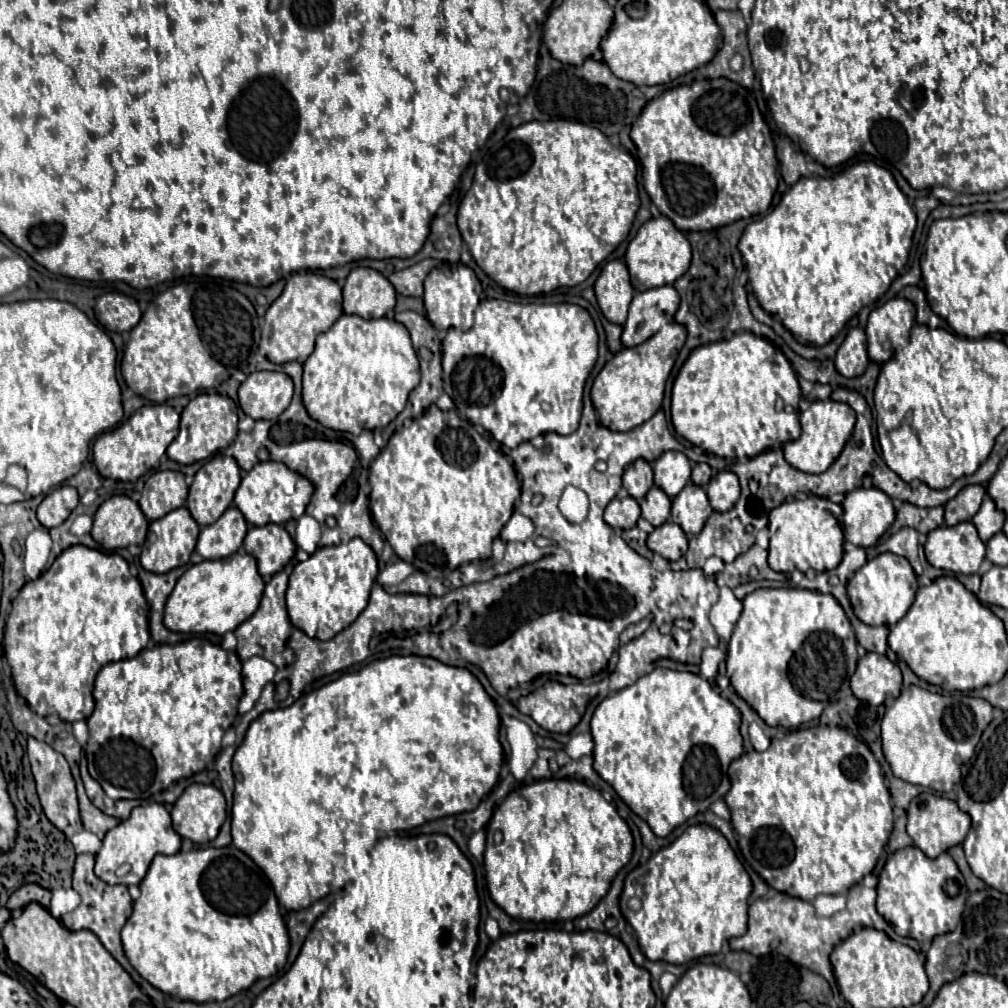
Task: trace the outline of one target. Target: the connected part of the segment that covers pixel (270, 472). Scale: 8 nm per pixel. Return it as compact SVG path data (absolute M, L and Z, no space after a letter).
M265 461L265 463L257 463L251 471L245 473L235 493L235 505L241 509L249 525L255 527L263 527L267 523L283 525L291 519L299 519L305 513L313 493L315 493L315 485L309 479L305 479L301 473L289 469L285 463Z

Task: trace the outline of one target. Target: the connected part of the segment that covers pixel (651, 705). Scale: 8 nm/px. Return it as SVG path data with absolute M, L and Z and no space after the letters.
M657 667L633 685L603 699L595 709L591 719L591 735L595 743L593 767L607 783L613 785L631 811L647 821L657 837L665 837L689 817L699 811L707 811L711 803L729 791L731 783L727 767L743 753L739 725L739 709L729 699L723 699L717 691L713 691L709 681L693 673Z

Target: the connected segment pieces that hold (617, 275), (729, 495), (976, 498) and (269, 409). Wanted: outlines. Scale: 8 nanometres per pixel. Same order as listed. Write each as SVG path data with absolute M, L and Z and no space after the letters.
M619 259L605 263L595 283L595 295L607 321L617 323L617 325L625 323L633 293L635 289L631 287L629 271L625 263Z
M719 471L707 485L707 497L715 511L729 511L739 499L741 487L733 471Z
M967 485L963 487L957 497L945 503L945 523L957 525L961 521L969 521L981 507L985 497L985 489L981 485Z
M281 371L251 373L239 387L239 405L253 419L281 415L293 397L293 379Z

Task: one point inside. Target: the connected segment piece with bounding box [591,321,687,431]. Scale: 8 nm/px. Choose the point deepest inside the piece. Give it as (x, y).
(629, 389)

